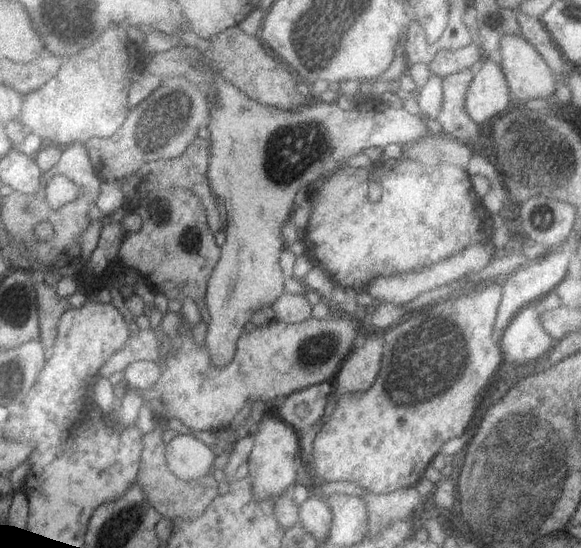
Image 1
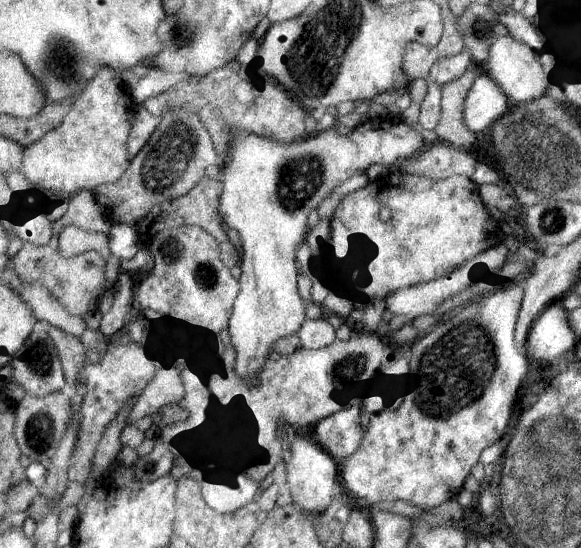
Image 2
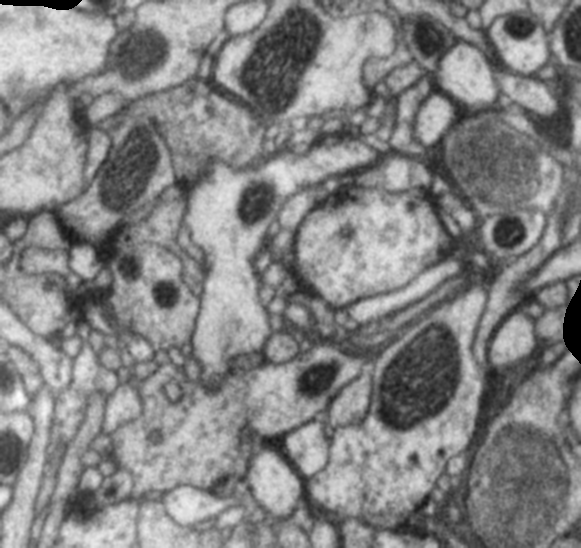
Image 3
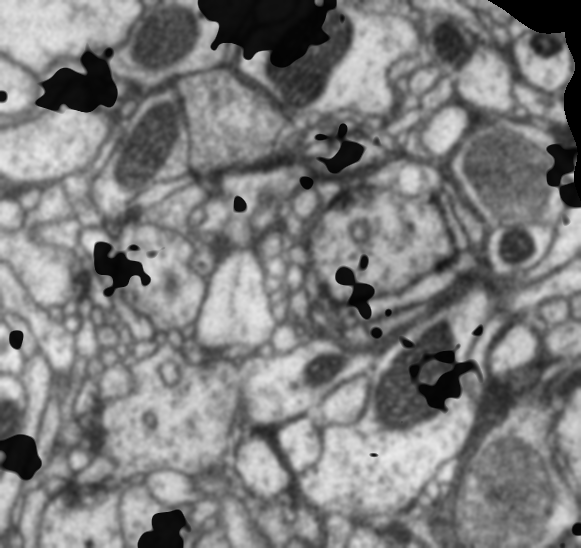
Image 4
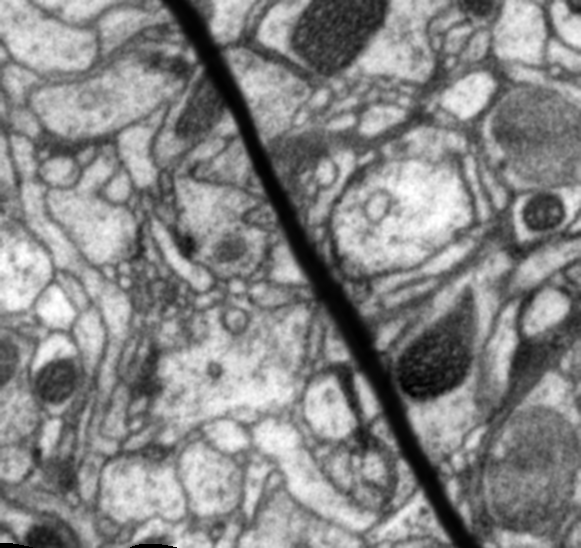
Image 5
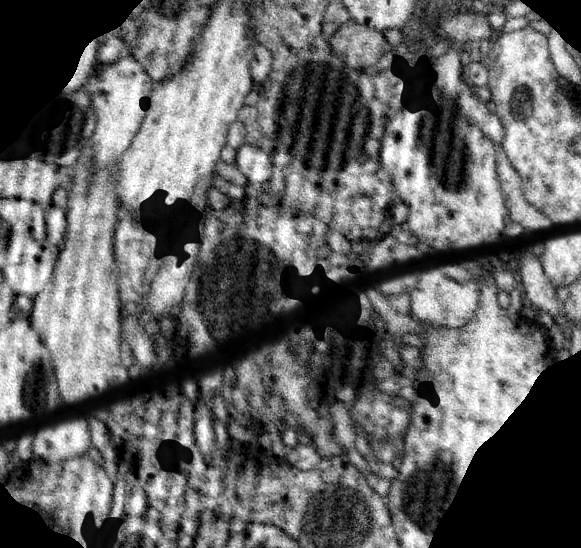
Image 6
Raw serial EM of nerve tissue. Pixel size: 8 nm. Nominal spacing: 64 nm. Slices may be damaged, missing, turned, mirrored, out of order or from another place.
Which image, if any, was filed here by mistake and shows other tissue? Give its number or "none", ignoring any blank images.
6

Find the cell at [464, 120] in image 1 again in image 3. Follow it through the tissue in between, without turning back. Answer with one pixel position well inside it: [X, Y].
[402, 141]

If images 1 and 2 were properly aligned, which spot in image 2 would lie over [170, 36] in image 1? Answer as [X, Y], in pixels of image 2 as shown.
[166, 77]

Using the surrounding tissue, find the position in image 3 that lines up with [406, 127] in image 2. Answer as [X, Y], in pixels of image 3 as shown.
[363, 142]

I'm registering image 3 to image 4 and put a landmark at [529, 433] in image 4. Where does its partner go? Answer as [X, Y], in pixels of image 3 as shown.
[537, 417]

